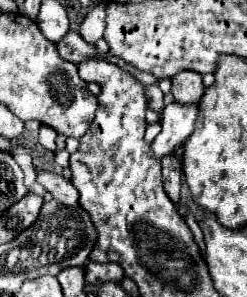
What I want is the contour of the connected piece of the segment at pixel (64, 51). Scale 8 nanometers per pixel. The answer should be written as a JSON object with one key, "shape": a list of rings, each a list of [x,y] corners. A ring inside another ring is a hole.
{"shape":[[[69,30],[59,42],[57,42],[57,50],[65,60],[71,60],[75,64],[79,64],[81,58],[91,58],[91,56],[99,56],[95,52],[95,48],[91,44],[87,44],[77,32]]]}

